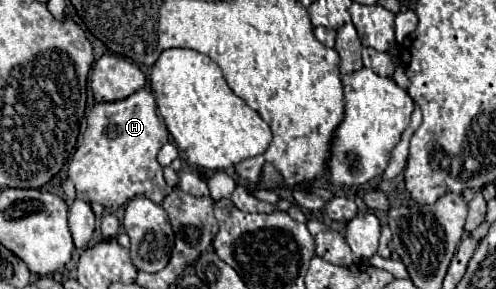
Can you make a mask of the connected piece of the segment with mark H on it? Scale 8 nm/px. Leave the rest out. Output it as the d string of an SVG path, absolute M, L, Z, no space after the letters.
M139 89L123 101L95 105L87 115L87 131L83 135L83 143L77 147L69 163L69 179L77 189L77 197L87 203L101 203L109 211L115 211L117 207L121 207L137 195L143 195L161 205L167 197L167 183L163 179L163 167L157 163L157 153L167 141L169 131L165 123L159 119L155 99L147 89Z

